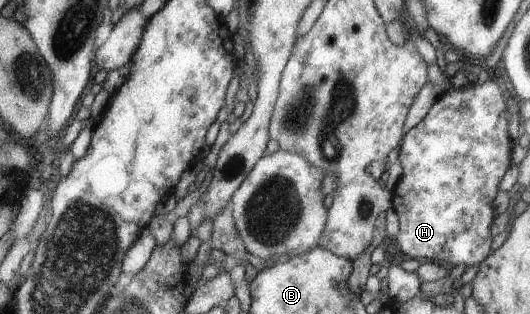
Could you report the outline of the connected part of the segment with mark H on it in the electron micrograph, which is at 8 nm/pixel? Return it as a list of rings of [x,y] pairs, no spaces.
[[[493,77],[482,86],[469,84],[446,90],[439,94],[427,116],[404,134],[398,150],[403,173],[391,190],[391,202],[400,222],[396,241],[401,252],[410,258],[443,260],[451,266],[464,263],[468,267],[480,264],[492,251],[490,226],[497,214],[491,206],[499,183],[512,164],[511,137],[507,133],[509,114],[500,86]]]

